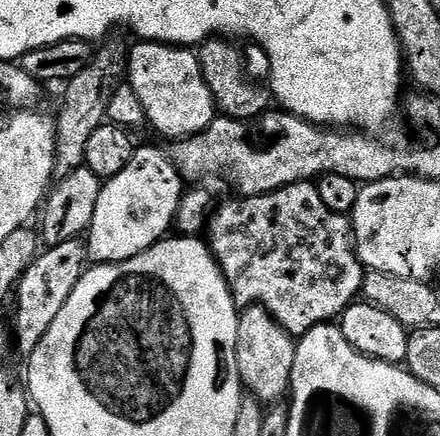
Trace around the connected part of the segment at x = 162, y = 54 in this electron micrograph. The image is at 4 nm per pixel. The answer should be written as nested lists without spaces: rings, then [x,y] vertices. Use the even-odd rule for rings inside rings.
[[[137,42],[128,53],[126,82],[134,89],[138,101],[142,101],[142,109],[146,109],[147,126],[152,126],[158,134],[165,135],[168,141],[186,139],[189,135],[202,133],[218,118],[216,102],[210,93],[210,85],[206,85],[206,77],[202,75],[202,65],[195,50],[174,47],[170,43]]]

